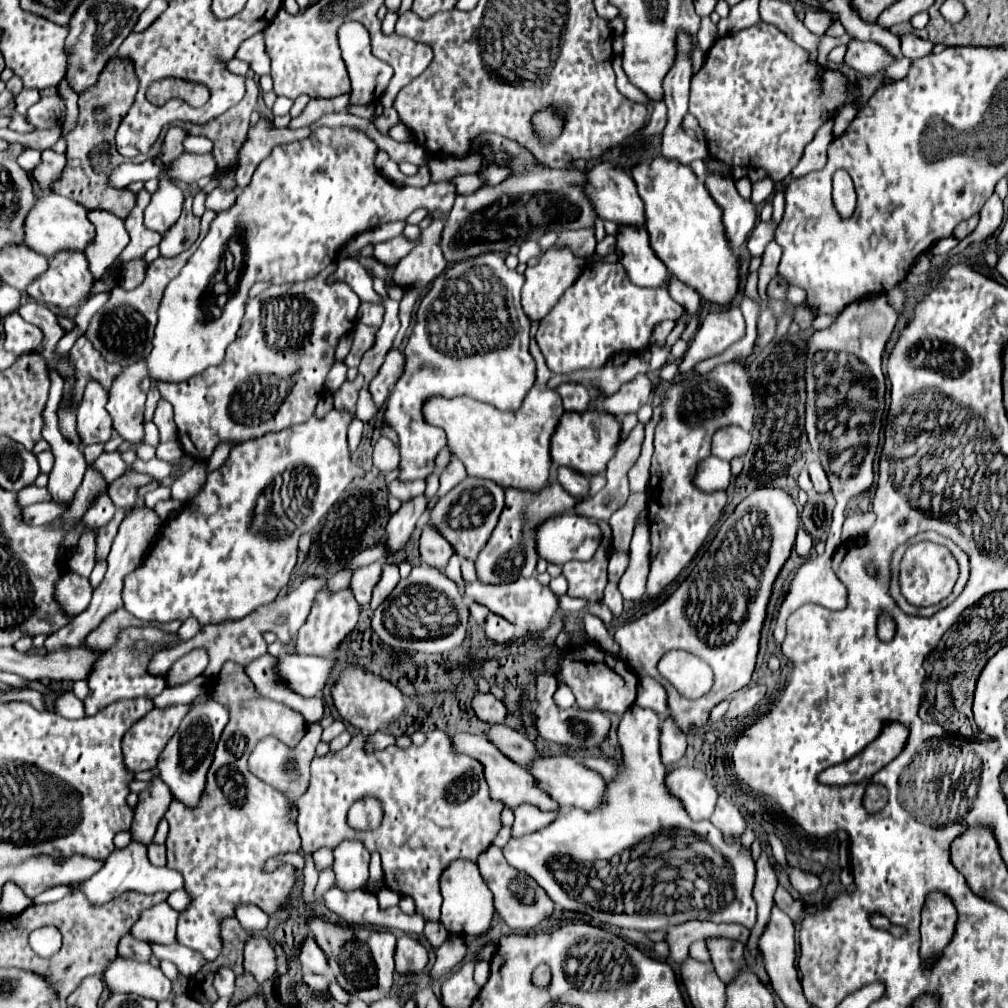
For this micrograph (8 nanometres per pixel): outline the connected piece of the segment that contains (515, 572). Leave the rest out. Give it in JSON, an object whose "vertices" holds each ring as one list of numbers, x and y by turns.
{"vertices":[[551,480,551,484,539,492,519,492,515,488,505,490,505,508,499,516,499,522,495,526,495,532,491,534,491,540,485,544,483,552,479,552,475,560,477,568,477,580,483,584,507,584,515,582,517,578,529,578,535,572,537,564,537,552,535,552,535,528,547,520,549,516,563,514,571,510,579,500,569,496,557,480]]}

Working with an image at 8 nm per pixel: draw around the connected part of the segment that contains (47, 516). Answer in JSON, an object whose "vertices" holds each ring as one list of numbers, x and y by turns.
{"vertices":[[45,502,45,504,35,504,35,506,27,506,23,510,23,518,27,524,33,524,33,526,39,526,39,524,47,524,51,520,55,520,57,516,61,516,63,512,67,512,71,506,69,504,53,504,53,502]]}

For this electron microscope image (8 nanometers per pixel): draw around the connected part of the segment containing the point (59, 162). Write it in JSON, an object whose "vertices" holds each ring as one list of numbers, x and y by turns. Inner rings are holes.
{"vertices":[[49,148,41,152,41,162,39,162,39,166,33,168,31,174,33,174,33,178,37,180,37,184,41,186,43,192,47,192,49,186,61,176,65,164,67,164,65,154,53,152,53,150,49,150]]}

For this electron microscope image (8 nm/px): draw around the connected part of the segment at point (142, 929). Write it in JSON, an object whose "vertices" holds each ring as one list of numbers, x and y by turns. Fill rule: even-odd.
{"vertices":[[155,904,147,908,141,918,133,924,131,936,149,944,175,944,175,928,177,928,177,912,167,904]]}

